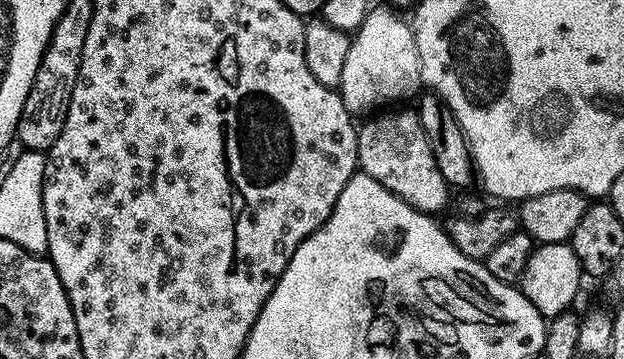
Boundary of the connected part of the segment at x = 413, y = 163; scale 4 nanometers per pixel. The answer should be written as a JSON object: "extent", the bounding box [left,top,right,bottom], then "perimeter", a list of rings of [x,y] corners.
{"extent":[358,111,452,214],"perimeter":[[[417,111],[386,112],[358,128],[358,167],[416,210],[438,214],[452,192],[436,166]]]}

